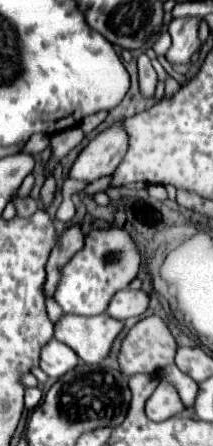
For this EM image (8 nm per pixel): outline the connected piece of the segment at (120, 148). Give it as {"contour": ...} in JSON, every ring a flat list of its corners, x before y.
{"contour":[[121,122,97,134,77,156,69,170,69,178,95,182,103,176,111,176,117,164,123,160,127,148,125,132,121,132]]}

